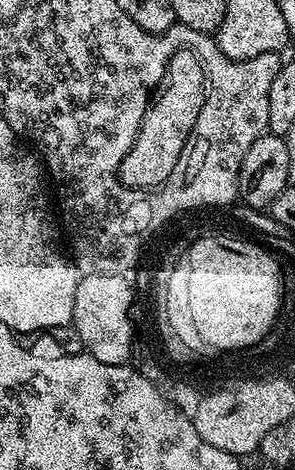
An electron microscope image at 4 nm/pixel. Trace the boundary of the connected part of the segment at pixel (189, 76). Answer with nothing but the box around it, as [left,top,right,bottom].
[124,41,206,185]

